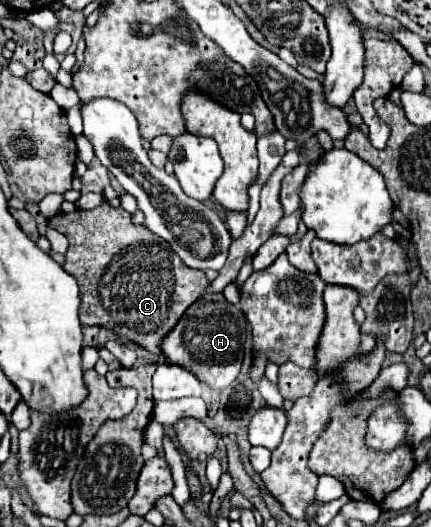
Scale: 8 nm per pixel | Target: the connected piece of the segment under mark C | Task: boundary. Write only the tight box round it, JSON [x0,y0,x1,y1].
[51,206,209,356]

